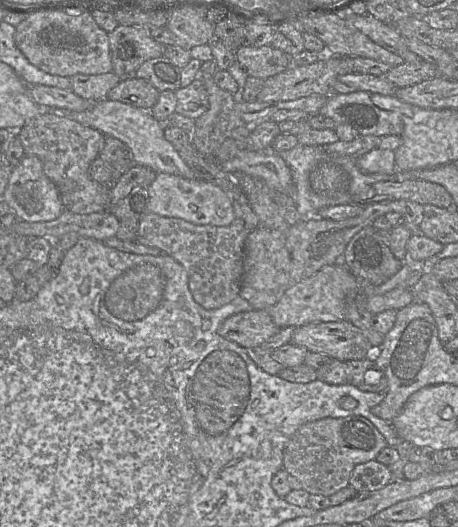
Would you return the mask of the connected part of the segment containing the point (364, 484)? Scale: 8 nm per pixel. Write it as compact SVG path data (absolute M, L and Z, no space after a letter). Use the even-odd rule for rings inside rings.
M374 459L354 467L349 479L349 485L359 494L379 490L391 481L390 467Z

